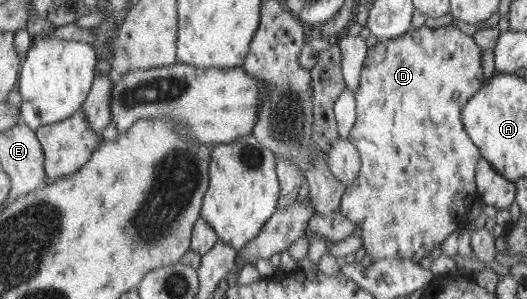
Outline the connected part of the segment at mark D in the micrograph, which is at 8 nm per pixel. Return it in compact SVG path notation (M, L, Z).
M445 25L435 29L425 26L416 29L411 28L399 37L379 39L374 46L367 49L365 59L361 63L358 85L354 90L355 120L346 138L357 149L360 167L354 183L344 188L338 210L347 220L359 227L360 232L357 235L359 234L358 236L362 240L362 247L365 249L368 261L398 257L417 263L433 248L438 248L445 237L449 237L451 233L458 232L462 228L468 204L477 197L474 170L481 156L479 149L463 130L460 121L460 110L465 101L483 83L483 73L481 72L482 51L475 45L472 36L464 34L457 28Z

